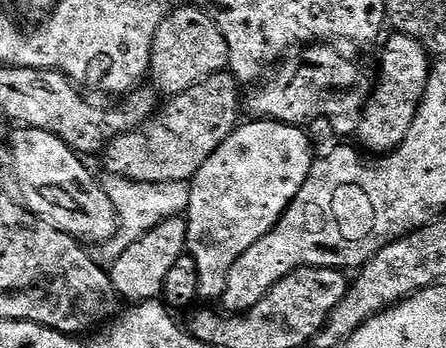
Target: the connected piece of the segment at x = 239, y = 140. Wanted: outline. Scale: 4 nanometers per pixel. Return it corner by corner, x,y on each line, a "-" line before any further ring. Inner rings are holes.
262,119
248,122
232,131
189,182
186,252
197,263
199,297
207,303
222,298
233,263
278,223
311,170
311,141
300,126

